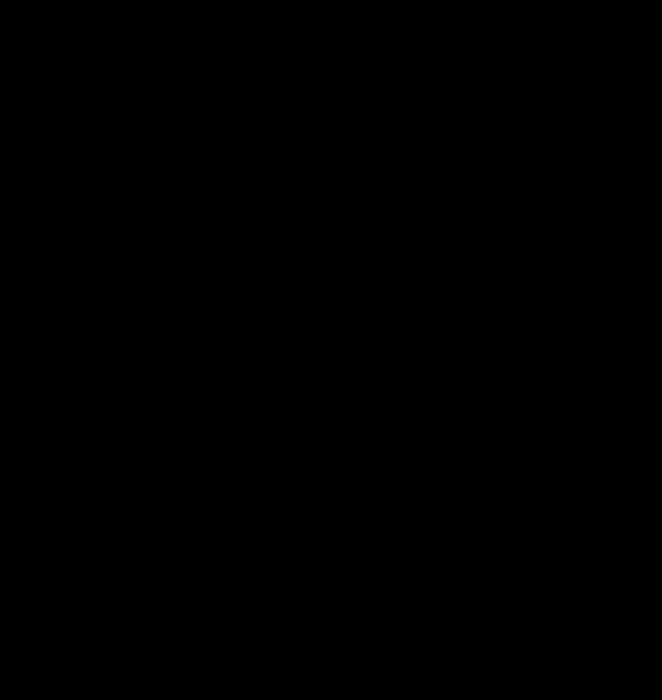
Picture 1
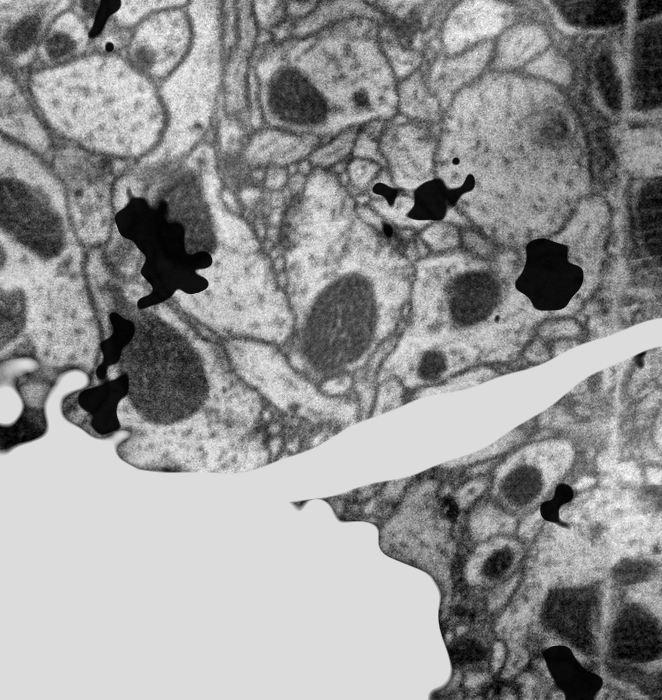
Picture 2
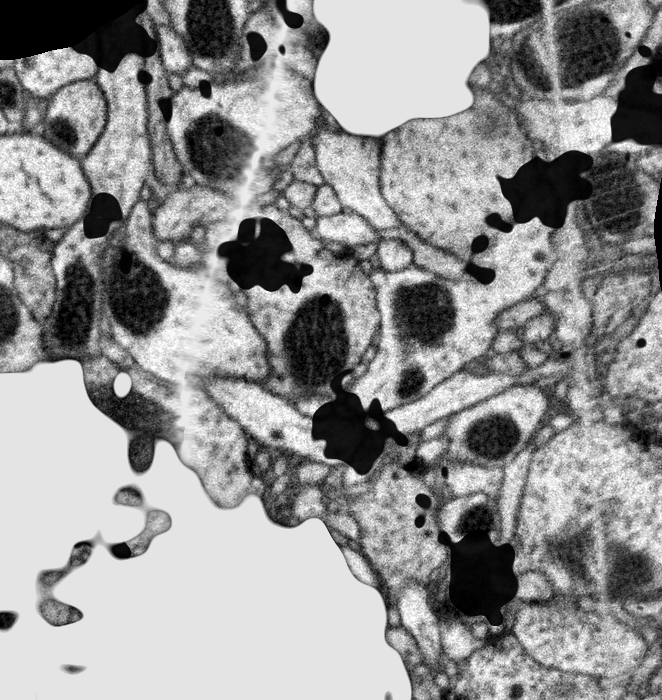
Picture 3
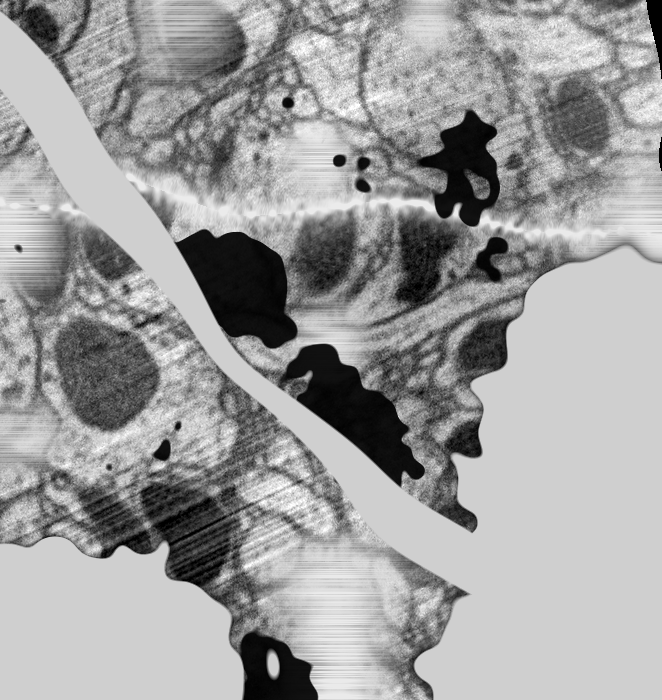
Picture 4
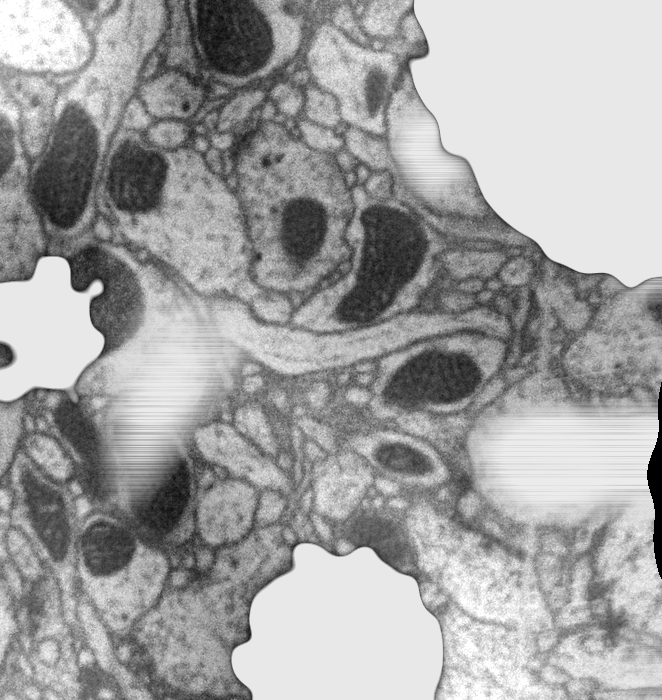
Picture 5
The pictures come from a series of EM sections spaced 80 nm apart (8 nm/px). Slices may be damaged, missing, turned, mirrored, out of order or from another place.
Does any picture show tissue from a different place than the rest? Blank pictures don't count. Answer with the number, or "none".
none

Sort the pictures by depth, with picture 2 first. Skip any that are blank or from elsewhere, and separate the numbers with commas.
2, 3, 4, 5

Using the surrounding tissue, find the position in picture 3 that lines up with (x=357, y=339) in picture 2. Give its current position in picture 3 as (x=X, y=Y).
(x=331, y=365)

